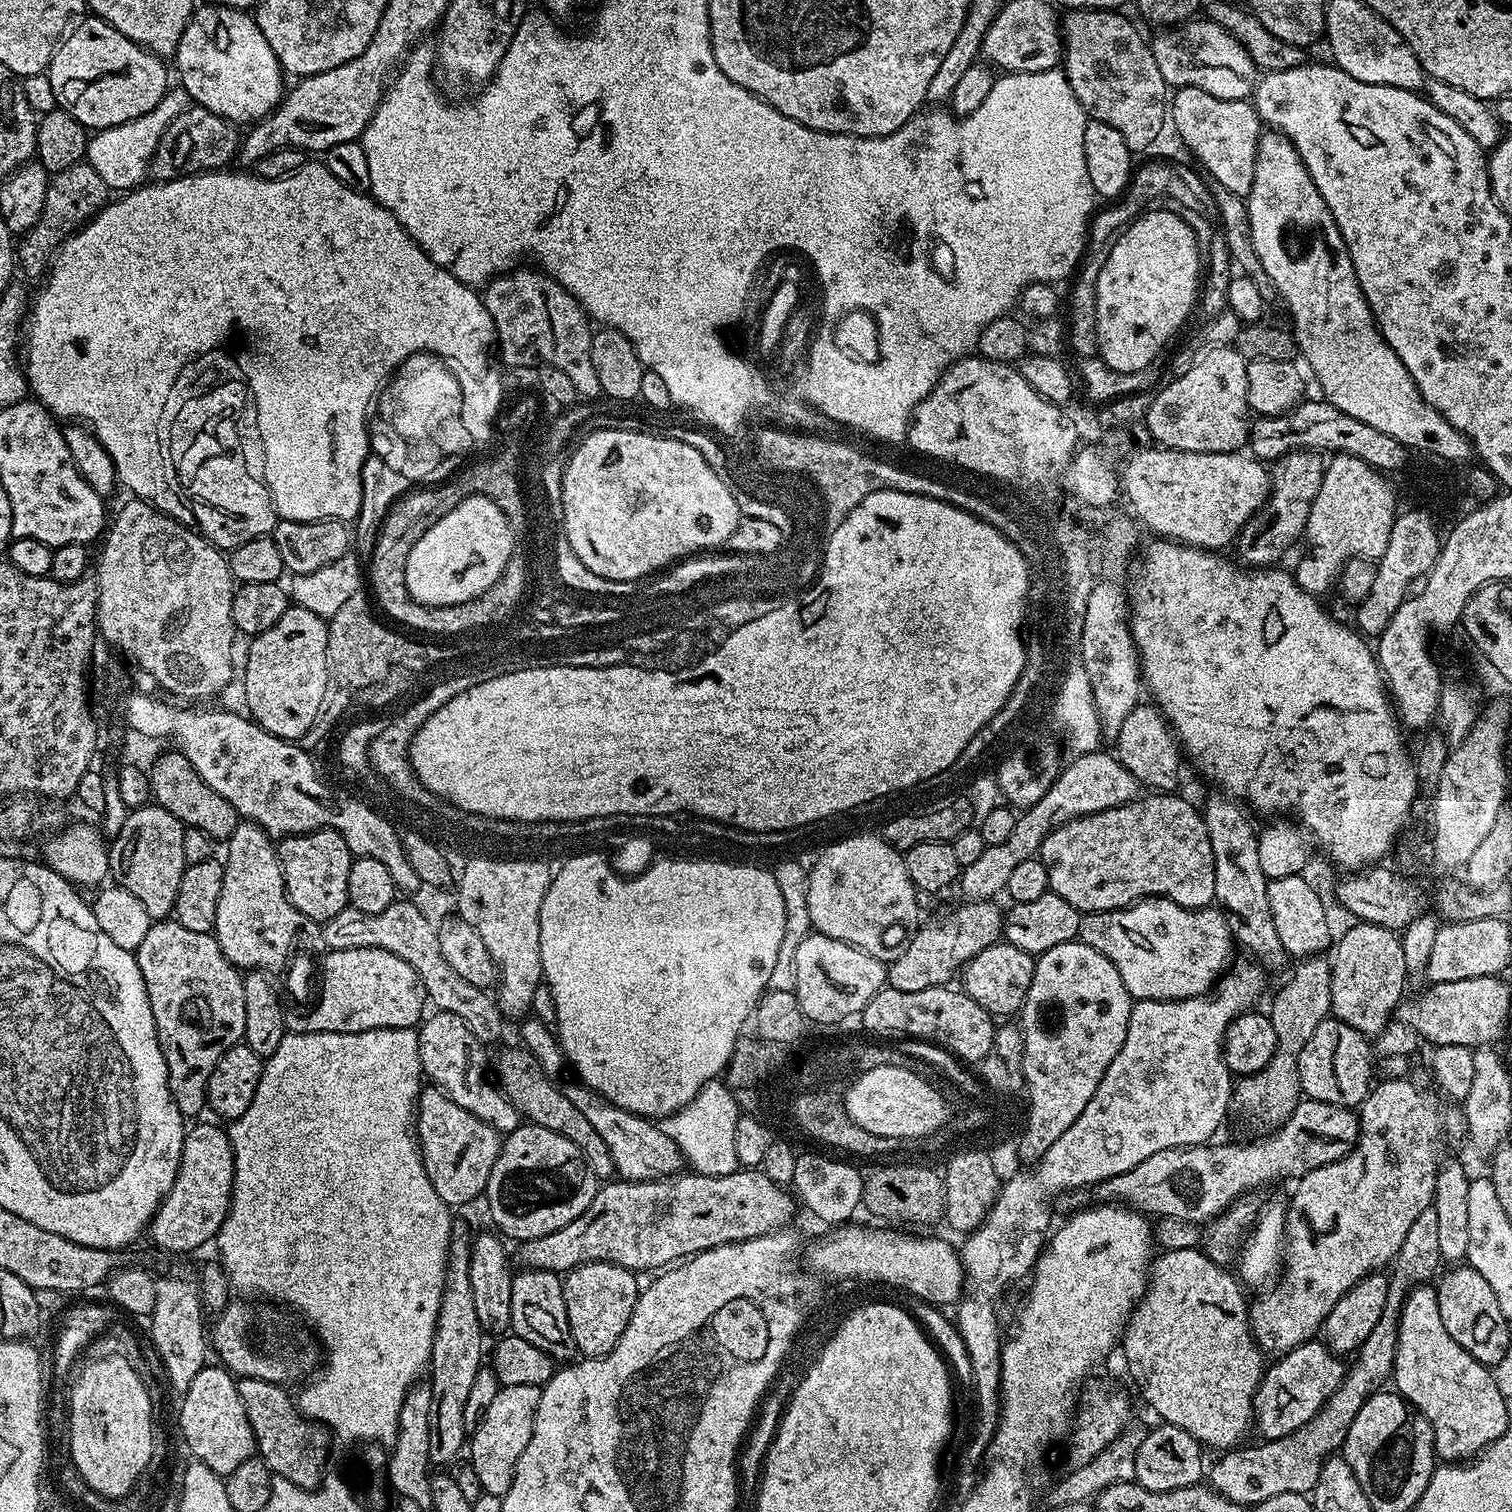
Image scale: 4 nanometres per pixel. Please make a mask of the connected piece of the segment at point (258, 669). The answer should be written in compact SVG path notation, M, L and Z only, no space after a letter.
M290 606L270 630L251 637L248 661L244 664L244 700L251 719L272 736L300 742L312 732L308 722L324 688L324 628L327 625L325 617Z

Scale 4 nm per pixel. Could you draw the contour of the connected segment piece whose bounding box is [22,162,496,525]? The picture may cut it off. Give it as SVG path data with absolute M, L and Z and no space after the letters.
M323 162L305 163L293 176L277 180L262 180L255 174L247 176L244 172L232 171L199 172L196 176L179 176L176 180L145 183L129 191L123 198L116 198L120 200L113 199L105 204L83 228L77 228L60 245L51 261L52 273L49 274L44 289L37 296L35 293L26 320L22 367L24 378L28 381L28 391L57 421L80 421L91 428L114 462L117 481L123 487L125 484L135 499L153 504L159 512L172 516L179 524L191 525L191 507L174 487L158 446L158 418L162 418L162 406L166 406L164 396L168 396L168 384L174 384L174 378L178 378L184 360L188 360L192 352L197 352L198 348L208 344L216 344L216 340L224 340L228 332L244 332L248 335L248 340L252 340L248 351L248 376L252 376L252 388L256 388L256 400L260 404L260 428L264 432L264 444L268 444L268 480L272 484L272 491L276 492L276 504L280 504L284 520L355 521L362 506L363 464L370 455L368 403L377 399L385 381L410 358L411 352L419 348L448 353L448 356L464 360L468 368L484 368L484 352L494 352L496 327L486 310L481 293L475 287L458 282L454 274L442 270L442 266L435 264L416 245L414 238L402 230L398 218L394 218L390 210L383 208L371 195L355 192L338 182L338 178L330 174Z

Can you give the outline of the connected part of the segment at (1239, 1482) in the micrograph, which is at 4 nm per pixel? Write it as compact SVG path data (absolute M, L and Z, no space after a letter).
M1433 1207L1422 1210L1422 1214L1418 1214L1414 1226L1410 1226L1402 1246L1398 1250L1396 1259L1390 1265L1390 1275L1388 1276L1388 1289L1386 1290L1386 1310L1382 1310L1382 1318L1378 1318L1378 1322L1374 1326L1374 1330L1370 1330L1370 1334L1366 1337L1366 1342L1362 1342L1359 1352L1355 1353L1356 1360L1345 1371L1344 1380L1338 1386L1338 1390L1328 1399L1328 1403L1320 1409L1318 1414L1314 1414L1314 1418L1310 1418L1310 1422L1306 1422L1306 1426L1302 1426L1298 1430L1294 1430L1290 1434L1286 1434L1277 1440L1264 1440L1256 1444L1253 1448L1237 1447L1235 1450L1228 1450L1223 1453L1224 1456L1216 1465L1211 1465L1210 1471L1207 1473L1206 1480L1213 1492L1220 1496L1225 1496L1230 1502L1242 1504L1245 1506L1255 1506L1266 1502L1266 1498L1274 1498L1274 1494L1308 1494L1318 1482L1318 1474L1322 1474L1322 1466L1328 1460L1329 1456L1339 1453L1344 1447L1344 1439L1350 1430L1350 1422L1354 1422L1354 1418L1358 1414L1358 1410L1362 1410L1364 1403L1371 1398L1375 1392L1381 1391L1385 1387L1384 1383L1389 1383L1392 1375L1392 1367L1394 1366L1394 1358L1396 1357L1396 1347L1398 1346L1398 1322L1400 1321L1400 1311L1404 1305L1405 1298L1412 1291L1414 1286L1424 1286L1429 1283L1428 1280L1432 1275L1435 1277L1441 1271L1442 1259L1438 1246L1438 1227L1437 1215Z

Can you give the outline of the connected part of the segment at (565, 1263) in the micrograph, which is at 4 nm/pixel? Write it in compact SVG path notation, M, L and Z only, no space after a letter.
M745 1167L725 1176L684 1175L666 1176L659 1180L617 1179L616 1184L597 1187L590 1206L586 1206L574 1222L566 1222L566 1226L562 1226L562 1230L554 1230L554 1234L523 1241L517 1247L520 1249L514 1252L515 1259L517 1256L521 1265L529 1268L542 1268L557 1274L567 1274L579 1264L589 1264L595 1260L604 1260L643 1274L651 1268L667 1269L698 1252L705 1252L707 1248L717 1248L739 1240L756 1240L768 1232L783 1229L792 1211L798 1208L793 1193L785 1185L776 1184L763 1170L755 1167Z

